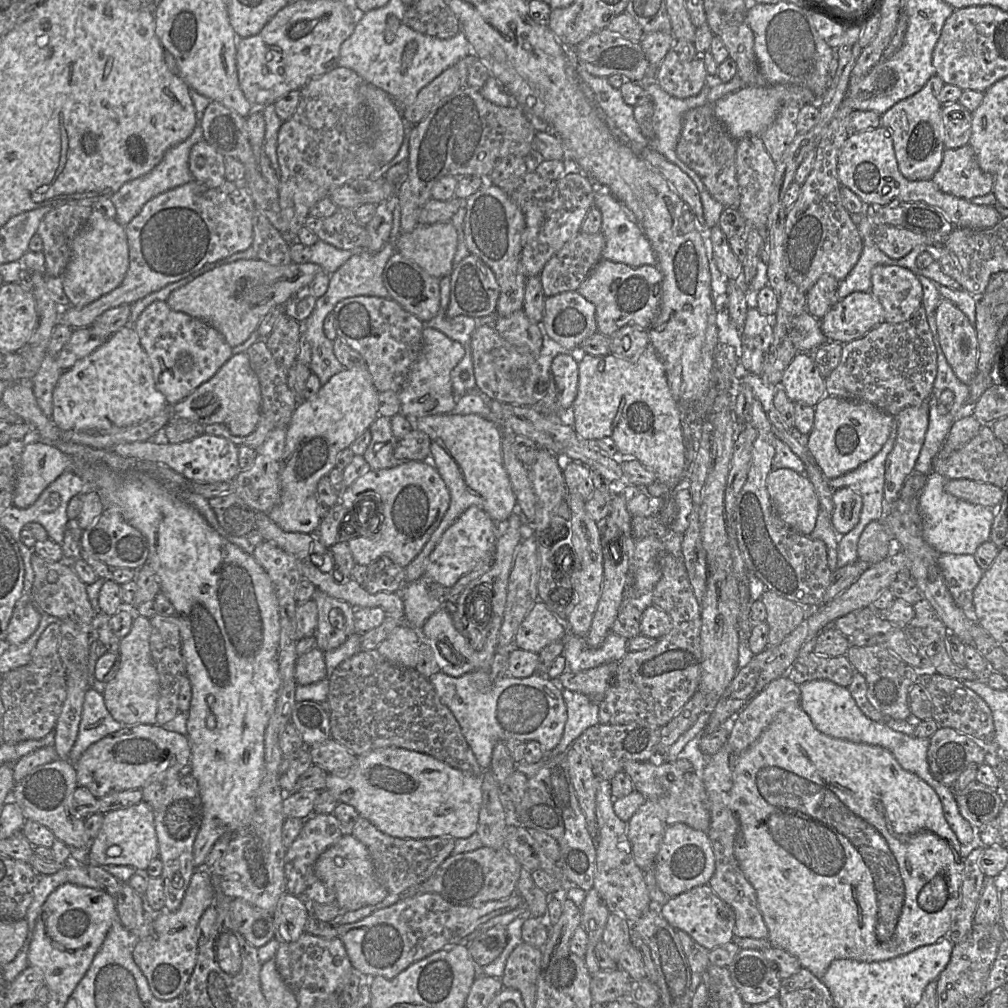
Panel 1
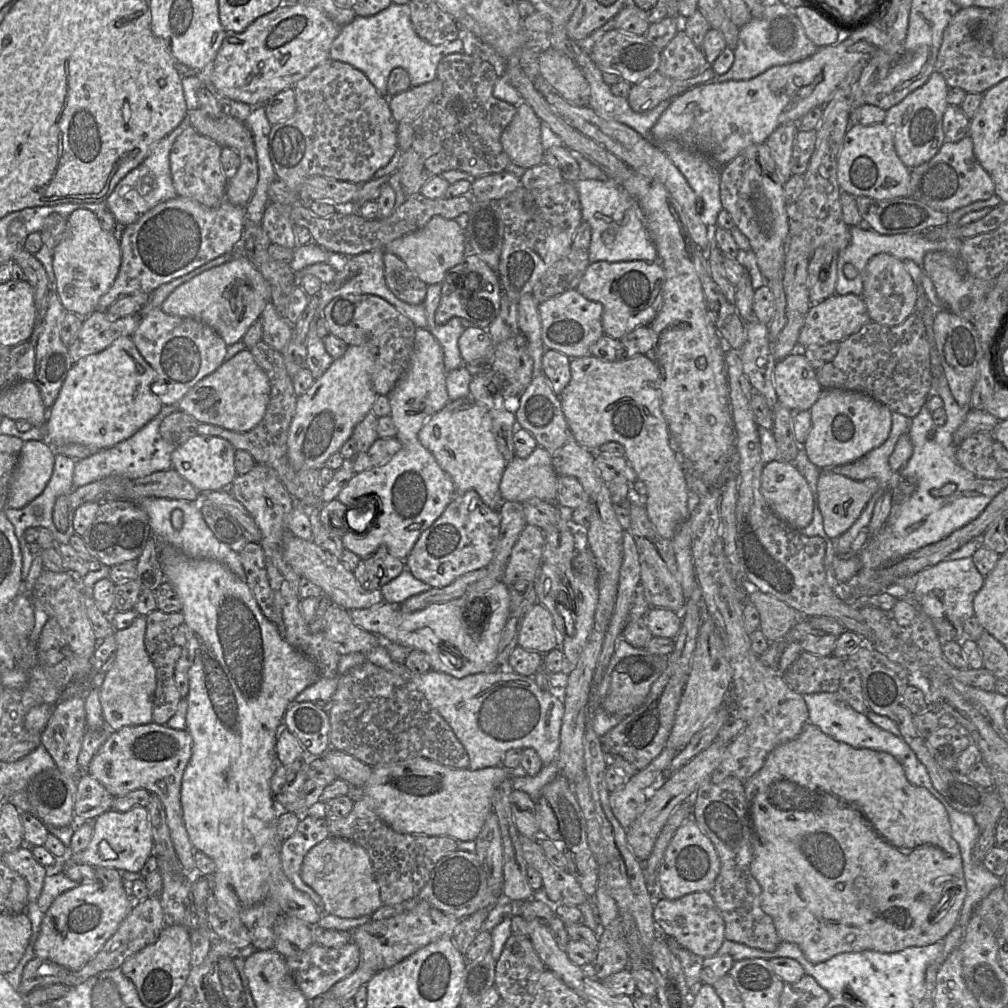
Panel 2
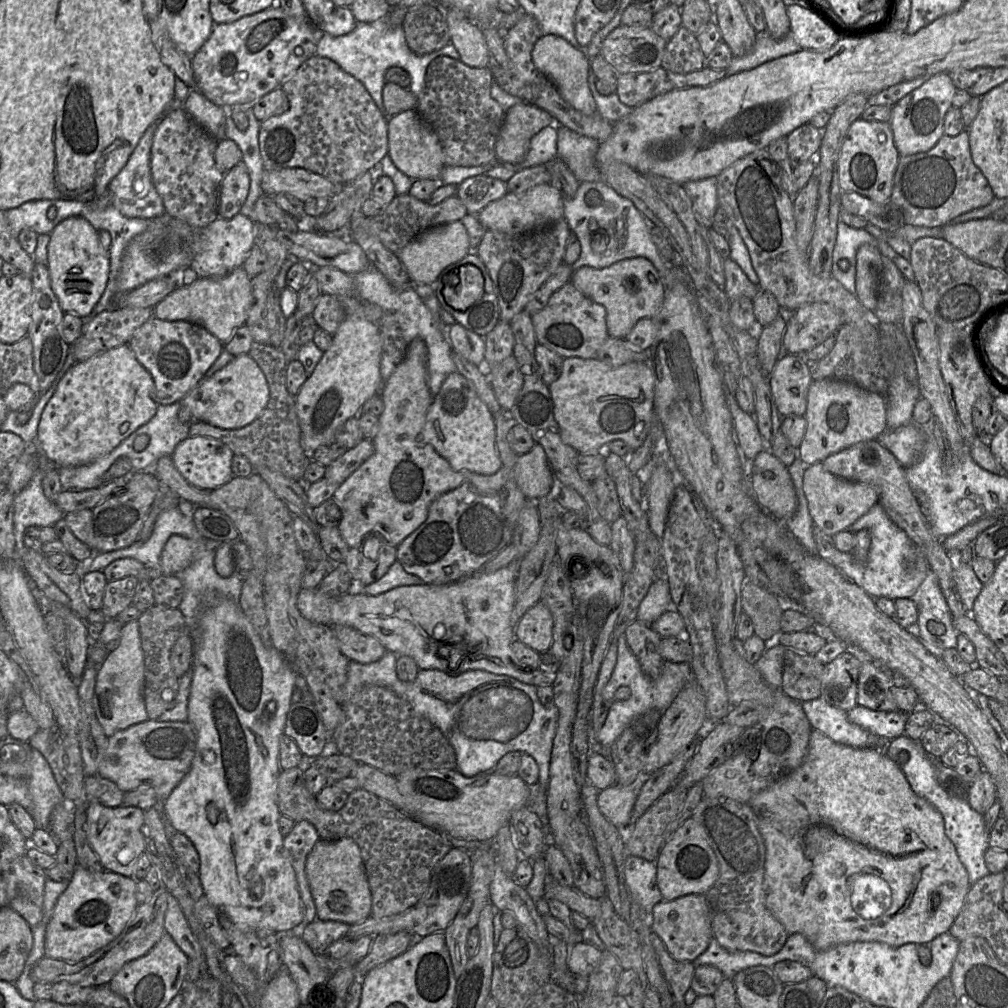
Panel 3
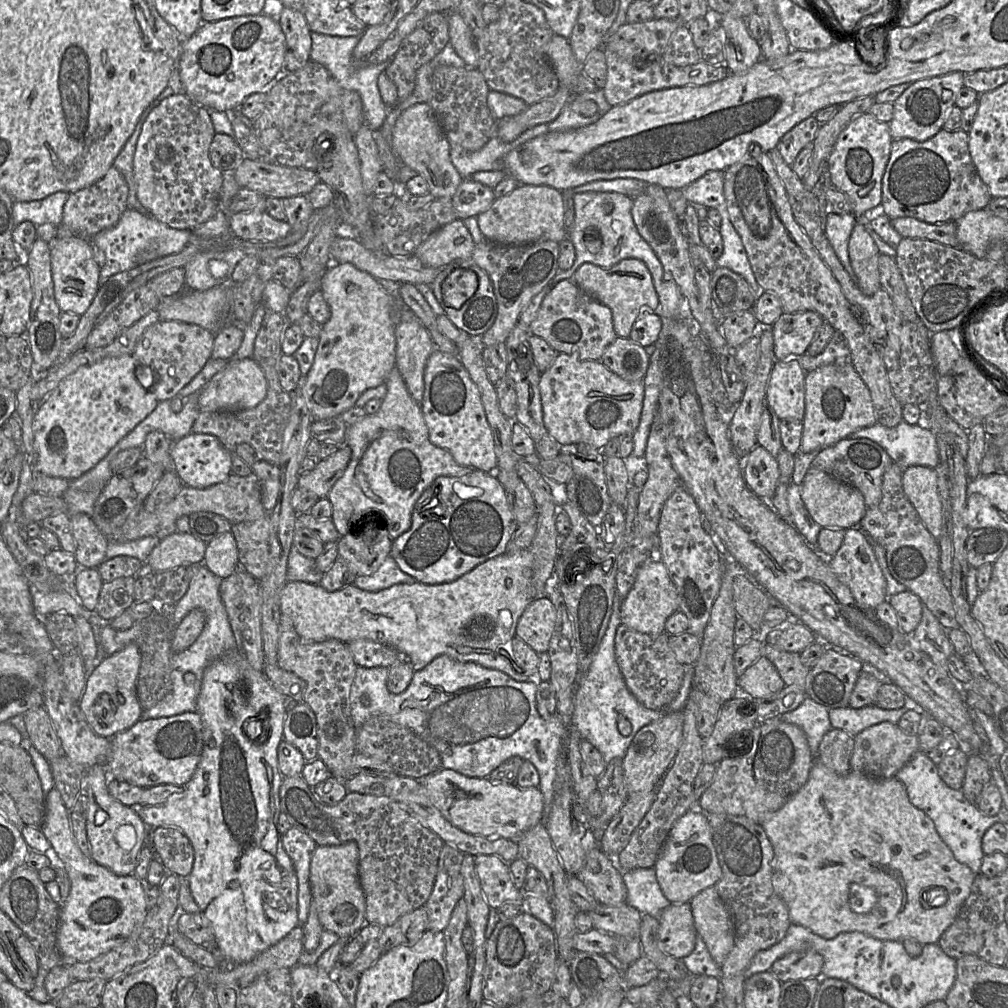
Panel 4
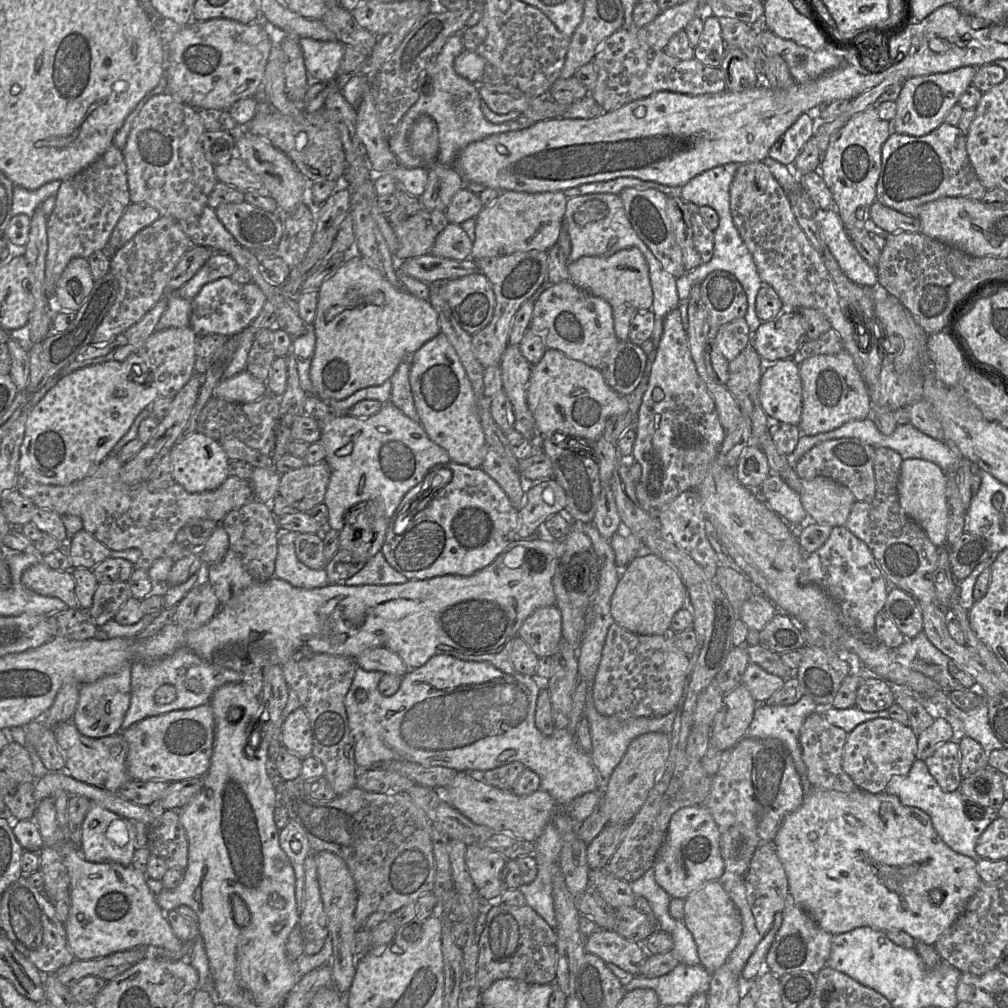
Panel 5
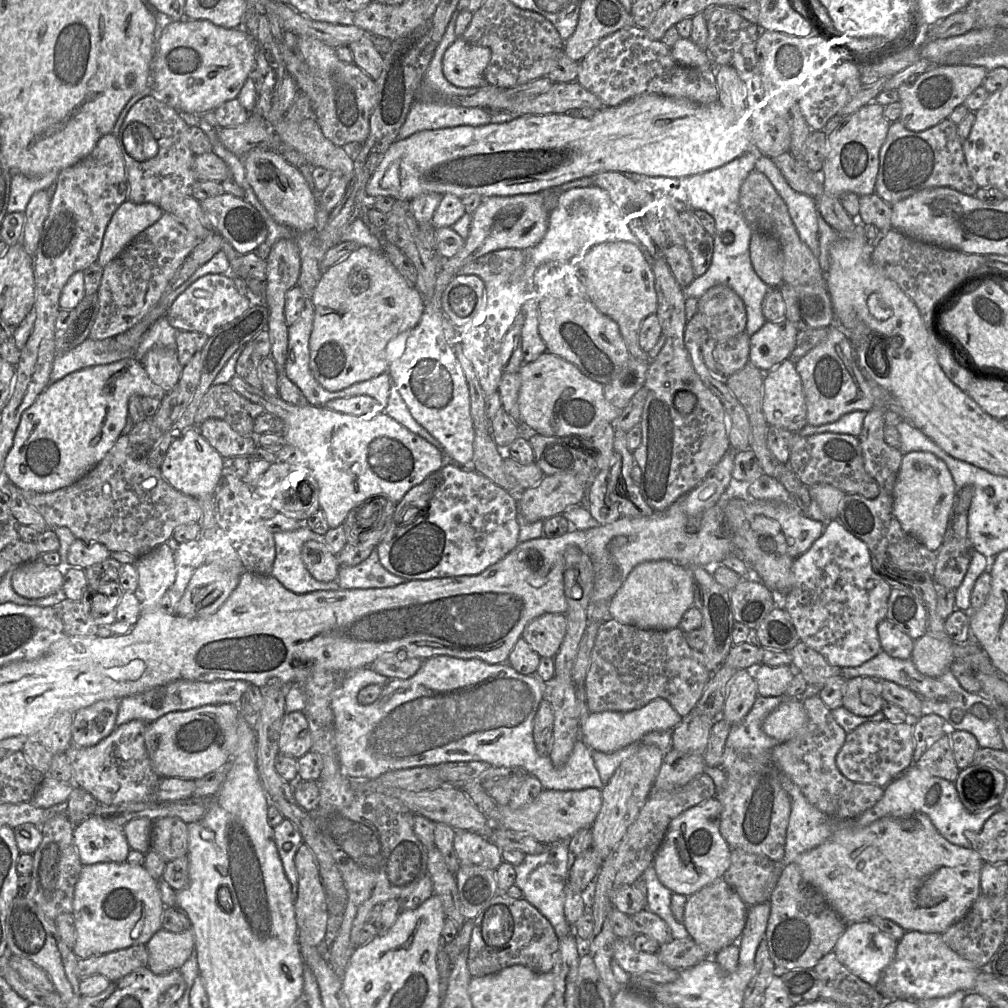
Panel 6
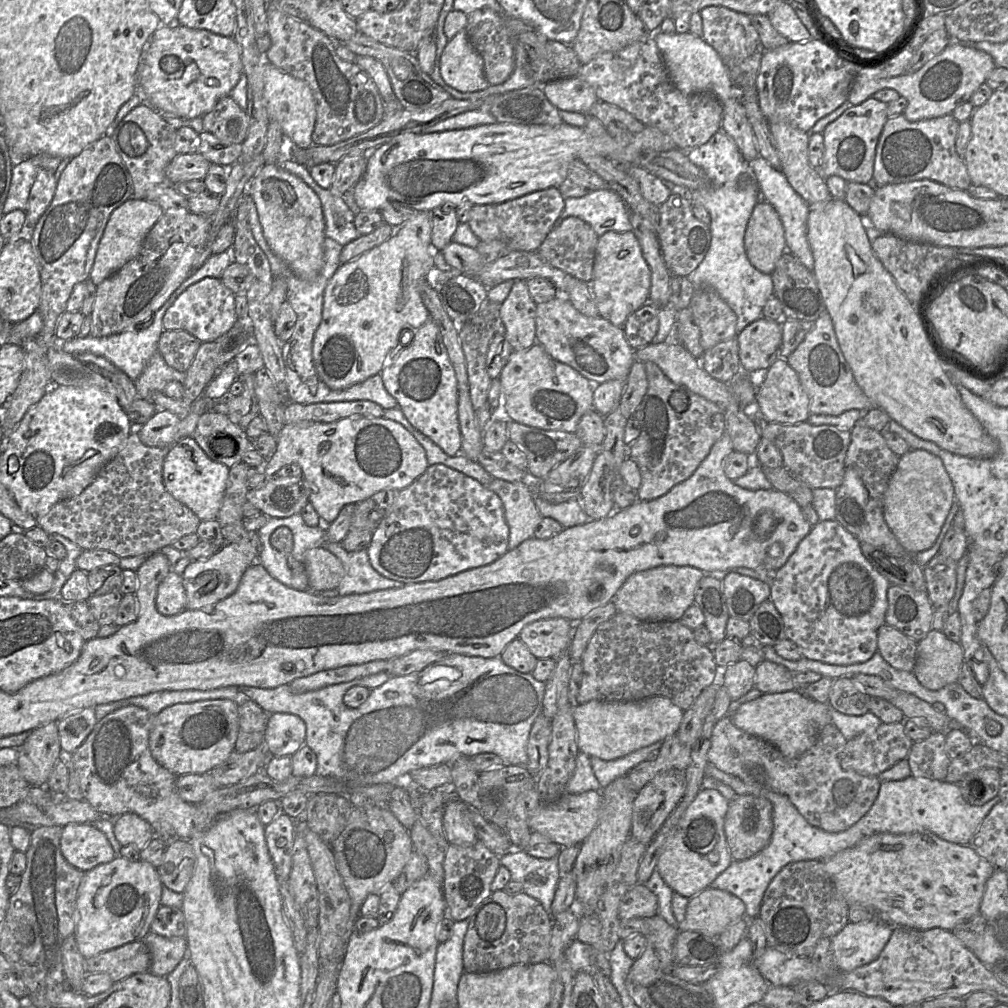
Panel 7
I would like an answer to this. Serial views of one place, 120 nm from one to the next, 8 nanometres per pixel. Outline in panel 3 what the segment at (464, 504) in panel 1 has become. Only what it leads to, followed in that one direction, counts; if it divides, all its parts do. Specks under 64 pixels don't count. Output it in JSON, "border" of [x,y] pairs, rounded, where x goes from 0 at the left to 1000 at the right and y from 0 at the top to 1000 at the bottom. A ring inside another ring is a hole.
{"border":[[[454,368],[445,371],[439,378],[435,390],[431,392],[423,410],[418,435],[428,440],[452,467],[464,466],[476,471],[488,471],[498,462],[492,443],[489,413],[474,394],[468,380]]]}

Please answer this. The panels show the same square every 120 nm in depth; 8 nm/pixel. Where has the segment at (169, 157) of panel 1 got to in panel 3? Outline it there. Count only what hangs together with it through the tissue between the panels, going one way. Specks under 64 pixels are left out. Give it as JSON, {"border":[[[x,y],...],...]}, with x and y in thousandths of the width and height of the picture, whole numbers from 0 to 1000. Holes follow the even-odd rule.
{"border":[[[166,112],[160,114],[146,127],[131,151],[126,163],[111,178],[107,185],[107,188],[111,195],[111,204],[127,216],[152,217],[164,212],[161,196],[157,192],[151,180],[149,156],[153,132],[165,113]]]}

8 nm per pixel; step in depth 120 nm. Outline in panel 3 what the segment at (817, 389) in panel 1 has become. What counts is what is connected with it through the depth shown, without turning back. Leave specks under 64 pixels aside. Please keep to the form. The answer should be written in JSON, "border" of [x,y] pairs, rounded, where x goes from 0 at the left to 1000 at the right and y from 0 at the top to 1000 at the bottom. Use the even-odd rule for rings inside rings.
{"border":[[[800,350],[781,351],[772,357],[764,372],[764,383],[775,413],[799,413],[801,393],[807,378]]]}

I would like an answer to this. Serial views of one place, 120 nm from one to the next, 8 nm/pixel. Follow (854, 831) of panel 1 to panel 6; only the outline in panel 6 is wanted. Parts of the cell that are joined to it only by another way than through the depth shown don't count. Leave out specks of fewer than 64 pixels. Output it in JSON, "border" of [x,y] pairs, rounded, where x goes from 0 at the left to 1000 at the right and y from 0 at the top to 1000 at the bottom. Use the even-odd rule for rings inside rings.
{"border":[[[914,806],[899,811],[876,811],[855,822],[831,821],[816,837],[789,854],[800,875],[811,882],[839,917],[866,909],[882,912],[898,924],[936,927],[951,915],[973,887],[973,849],[964,841],[942,836]]]}

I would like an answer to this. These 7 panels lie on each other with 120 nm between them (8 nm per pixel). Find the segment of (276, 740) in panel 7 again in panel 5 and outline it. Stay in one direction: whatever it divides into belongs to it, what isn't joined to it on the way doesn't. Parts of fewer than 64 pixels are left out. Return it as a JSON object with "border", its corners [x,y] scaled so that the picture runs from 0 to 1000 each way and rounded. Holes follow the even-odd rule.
{"border":[[[300,701],[294,703],[282,713],[280,740],[299,753],[310,749],[311,732],[308,714]]]}

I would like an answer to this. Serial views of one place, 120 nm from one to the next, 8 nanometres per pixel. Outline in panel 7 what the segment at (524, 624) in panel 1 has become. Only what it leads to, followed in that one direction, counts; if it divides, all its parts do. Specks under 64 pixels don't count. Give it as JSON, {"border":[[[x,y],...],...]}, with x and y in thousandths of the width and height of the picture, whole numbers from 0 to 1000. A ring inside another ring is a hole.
{"border":[[[542,613],[522,620],[516,634],[533,654],[553,653],[563,646],[570,620],[561,613]]]}

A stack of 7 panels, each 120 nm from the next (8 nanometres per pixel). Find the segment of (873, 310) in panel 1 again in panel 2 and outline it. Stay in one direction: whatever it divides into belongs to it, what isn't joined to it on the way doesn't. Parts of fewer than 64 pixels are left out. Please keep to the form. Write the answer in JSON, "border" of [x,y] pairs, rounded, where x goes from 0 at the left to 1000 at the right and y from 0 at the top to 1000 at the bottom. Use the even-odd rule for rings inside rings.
{"border":[[[826,292],[815,300],[804,304],[792,334],[792,341],[801,345],[803,343],[818,342],[827,338],[834,339],[851,329],[863,318],[859,302],[854,294]]]}

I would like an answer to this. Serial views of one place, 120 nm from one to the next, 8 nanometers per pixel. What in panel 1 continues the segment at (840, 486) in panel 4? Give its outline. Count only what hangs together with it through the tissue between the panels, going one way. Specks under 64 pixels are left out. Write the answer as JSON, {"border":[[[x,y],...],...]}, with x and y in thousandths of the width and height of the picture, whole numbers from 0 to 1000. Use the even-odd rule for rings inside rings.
{"border":[[[836,483],[826,487],[825,496],[827,505],[823,512],[824,521],[831,531],[837,531],[852,518],[855,493],[845,484]]]}

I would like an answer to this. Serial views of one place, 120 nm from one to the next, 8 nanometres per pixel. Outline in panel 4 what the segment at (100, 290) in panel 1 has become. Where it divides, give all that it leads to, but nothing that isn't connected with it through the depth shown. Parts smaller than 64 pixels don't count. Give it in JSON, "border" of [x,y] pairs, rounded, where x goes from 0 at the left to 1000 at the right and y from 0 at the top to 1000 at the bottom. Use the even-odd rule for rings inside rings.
{"border":[[[80,234],[55,235],[48,242],[55,298],[62,310],[80,313],[88,306],[98,285],[100,266],[92,257],[91,242]]]}

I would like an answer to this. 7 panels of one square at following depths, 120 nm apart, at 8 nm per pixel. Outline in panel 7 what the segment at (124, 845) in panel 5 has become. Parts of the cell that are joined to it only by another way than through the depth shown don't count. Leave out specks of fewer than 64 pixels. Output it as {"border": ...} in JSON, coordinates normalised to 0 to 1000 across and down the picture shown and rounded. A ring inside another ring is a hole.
{"border":[[[91,816],[63,819],[60,842],[66,855],[81,865],[107,856],[116,849],[104,827]]]}

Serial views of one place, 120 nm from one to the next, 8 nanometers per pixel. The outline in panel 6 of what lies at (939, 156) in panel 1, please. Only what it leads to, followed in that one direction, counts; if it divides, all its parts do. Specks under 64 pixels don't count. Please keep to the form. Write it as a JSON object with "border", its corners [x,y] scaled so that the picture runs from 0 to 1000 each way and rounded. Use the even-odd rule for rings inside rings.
{"border":[[[925,64],[906,82],[894,84],[890,90],[895,104],[892,119],[898,127],[913,131],[941,117],[944,110],[955,104],[958,97],[975,83],[980,69],[964,64]]]}

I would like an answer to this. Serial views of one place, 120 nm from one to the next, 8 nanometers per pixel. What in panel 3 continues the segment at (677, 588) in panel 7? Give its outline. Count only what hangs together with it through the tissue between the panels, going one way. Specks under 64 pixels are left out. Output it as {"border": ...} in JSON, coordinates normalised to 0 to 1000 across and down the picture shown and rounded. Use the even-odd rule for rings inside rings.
{"border":[[[652,571],[634,600],[632,615],[646,620],[656,609],[666,603],[664,578],[659,571]]]}

